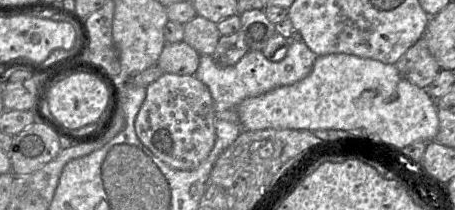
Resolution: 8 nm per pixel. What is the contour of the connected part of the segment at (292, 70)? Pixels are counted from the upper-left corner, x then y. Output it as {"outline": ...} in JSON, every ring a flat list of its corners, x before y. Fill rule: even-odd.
{"outline":[[305,42,292,43,284,59,279,62,269,61,262,51,248,51,235,65,220,68,211,55,201,55,195,77,208,87,220,120,240,124,237,110,241,102,301,81,309,75,317,57]]}

